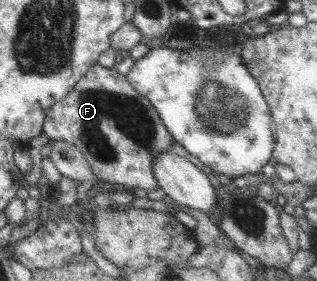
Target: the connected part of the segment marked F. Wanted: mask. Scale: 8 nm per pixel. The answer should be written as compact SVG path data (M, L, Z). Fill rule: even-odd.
M97 64L91 66L59 102L45 110L41 133L50 141L62 141L77 148L89 164L92 176L100 181L125 189L141 188L146 191L157 188L151 172L153 157L161 151L169 151L173 142L149 101L131 88L125 76L118 74L114 68L102 68Z

